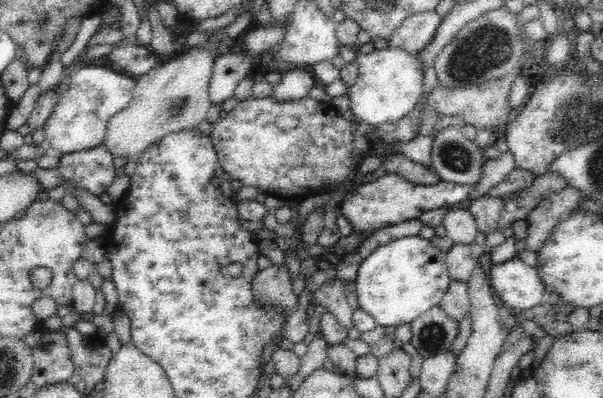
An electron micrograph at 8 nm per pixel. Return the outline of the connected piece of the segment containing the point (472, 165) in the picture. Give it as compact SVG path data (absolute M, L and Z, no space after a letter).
M448 126L432 137L432 168L441 181L477 186L486 160L482 149L462 134L461 127Z

